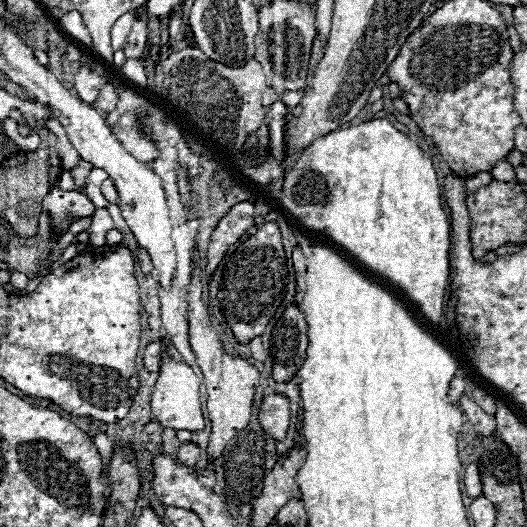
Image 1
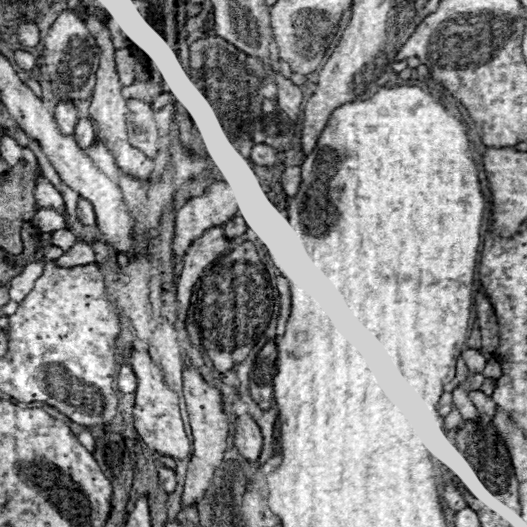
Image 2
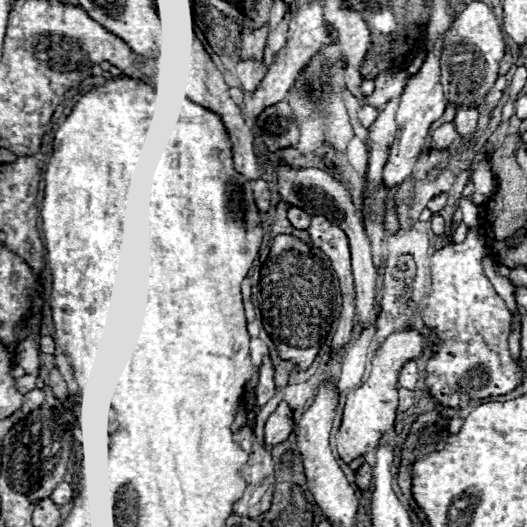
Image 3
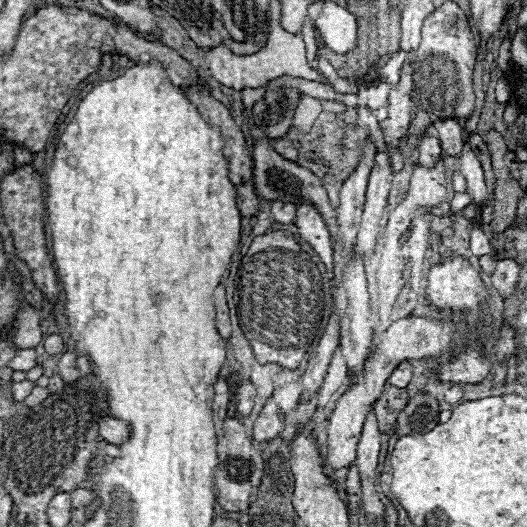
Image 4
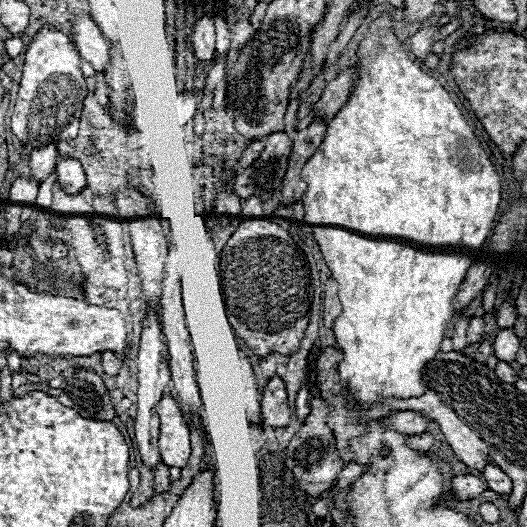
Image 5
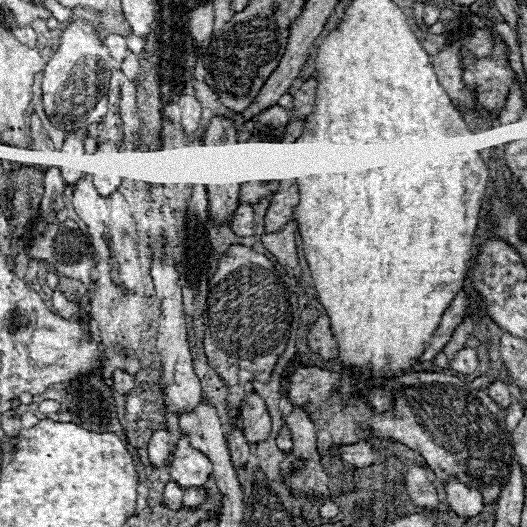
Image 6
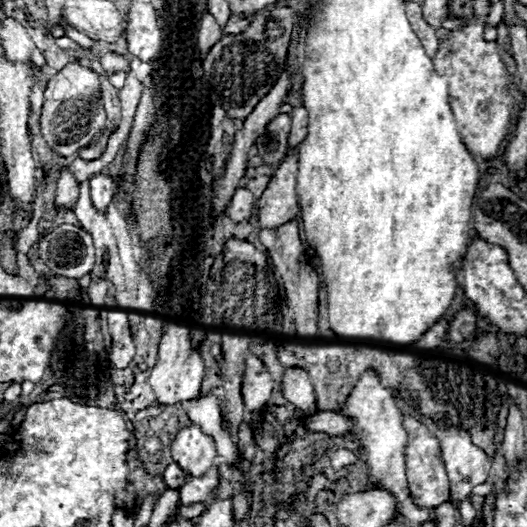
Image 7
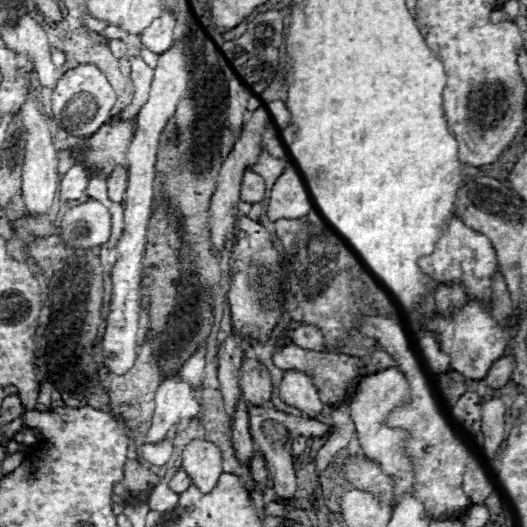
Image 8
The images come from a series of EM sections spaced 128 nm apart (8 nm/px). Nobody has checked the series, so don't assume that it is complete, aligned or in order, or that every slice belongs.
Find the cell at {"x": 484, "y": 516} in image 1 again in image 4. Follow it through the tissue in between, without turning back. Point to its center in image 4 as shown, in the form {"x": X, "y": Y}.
{"x": 57, "y": 512}

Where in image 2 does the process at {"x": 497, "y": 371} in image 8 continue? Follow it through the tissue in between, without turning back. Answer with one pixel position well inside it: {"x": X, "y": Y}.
{"x": 487, "y": 406}

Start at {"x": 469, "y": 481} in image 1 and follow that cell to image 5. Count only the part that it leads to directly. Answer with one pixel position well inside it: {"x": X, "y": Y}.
{"x": 466, "y": 487}

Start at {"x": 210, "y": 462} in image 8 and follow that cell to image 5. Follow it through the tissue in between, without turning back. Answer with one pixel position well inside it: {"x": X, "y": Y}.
{"x": 175, "y": 438}

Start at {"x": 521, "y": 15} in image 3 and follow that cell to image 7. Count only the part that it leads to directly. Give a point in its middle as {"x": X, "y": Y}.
{"x": 97, "y": 18}

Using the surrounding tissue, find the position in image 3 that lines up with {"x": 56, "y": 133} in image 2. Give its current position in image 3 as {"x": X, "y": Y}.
{"x": 475, "y": 123}

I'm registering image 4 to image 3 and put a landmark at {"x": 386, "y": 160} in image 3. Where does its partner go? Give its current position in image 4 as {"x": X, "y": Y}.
{"x": 371, "y": 159}

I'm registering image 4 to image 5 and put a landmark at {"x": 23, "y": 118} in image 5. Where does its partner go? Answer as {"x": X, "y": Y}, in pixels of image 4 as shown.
{"x": 471, "y": 104}

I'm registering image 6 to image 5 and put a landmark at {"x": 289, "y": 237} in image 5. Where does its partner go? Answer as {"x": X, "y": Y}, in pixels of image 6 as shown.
{"x": 275, "y": 266}

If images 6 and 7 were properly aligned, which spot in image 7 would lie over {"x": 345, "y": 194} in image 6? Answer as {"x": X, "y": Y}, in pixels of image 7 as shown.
{"x": 342, "y": 187}

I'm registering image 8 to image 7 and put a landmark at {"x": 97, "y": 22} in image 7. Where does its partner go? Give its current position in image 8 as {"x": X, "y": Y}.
{"x": 109, "y": 11}

